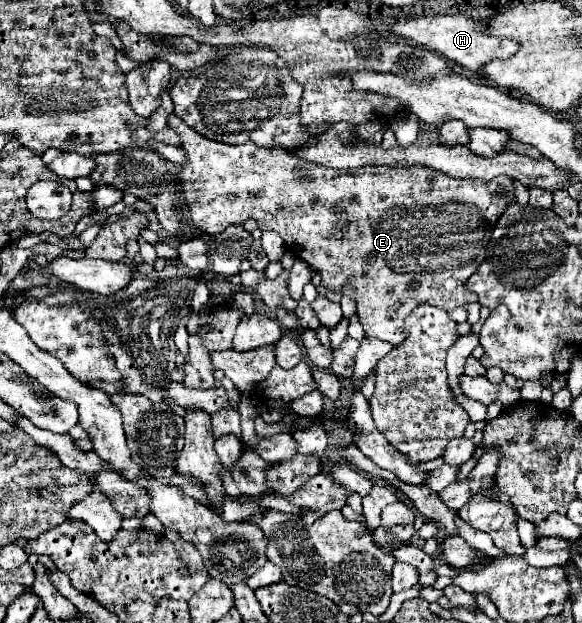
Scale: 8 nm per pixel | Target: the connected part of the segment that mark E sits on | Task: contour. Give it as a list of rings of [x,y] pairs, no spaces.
[[[173,113],[167,125],[181,135],[181,149],[185,151],[181,189],[193,225],[201,233],[217,237],[227,225],[243,223],[253,217],[261,231],[279,233],[291,255],[303,259],[311,269],[321,273],[321,283],[325,287],[339,291],[345,281],[353,285],[357,317],[363,325],[365,339],[381,339],[397,347],[405,341],[403,319],[419,303],[431,303],[451,311],[469,301],[477,301],[477,295],[461,287],[485,259],[489,229],[515,199],[513,181],[507,175],[483,181],[449,177],[429,167],[317,167],[317,163],[305,163],[305,159],[293,155],[289,149],[265,149],[255,143],[225,145],[205,139]]]

